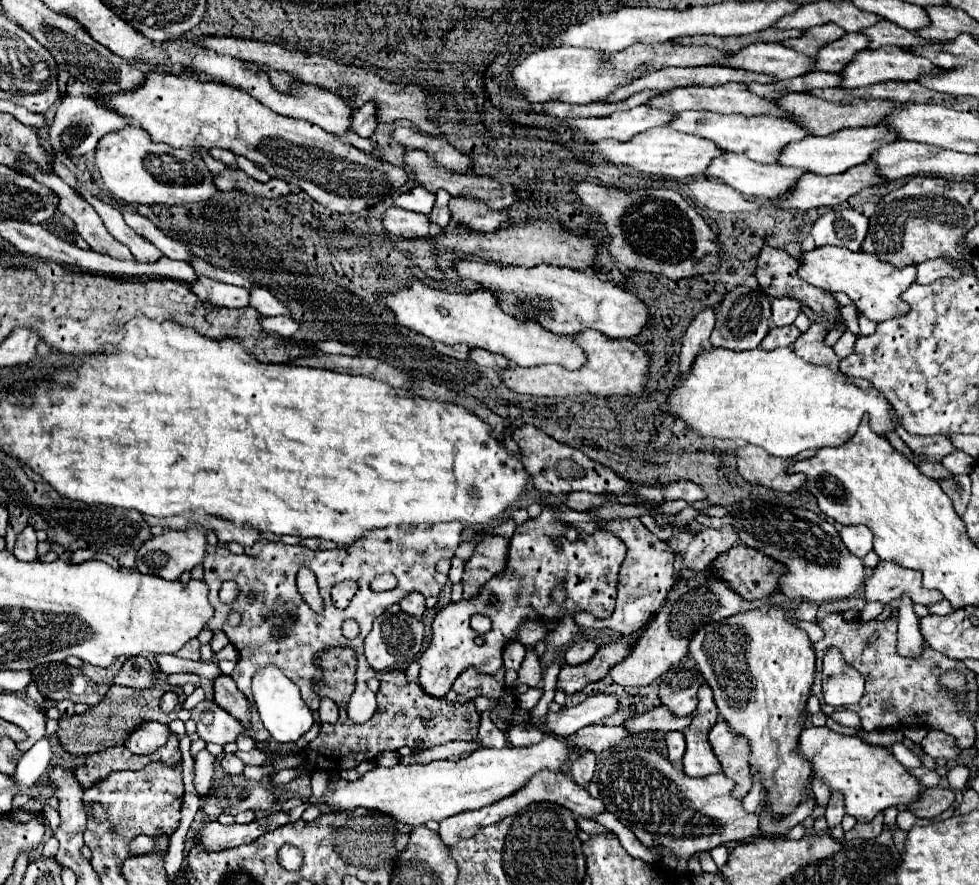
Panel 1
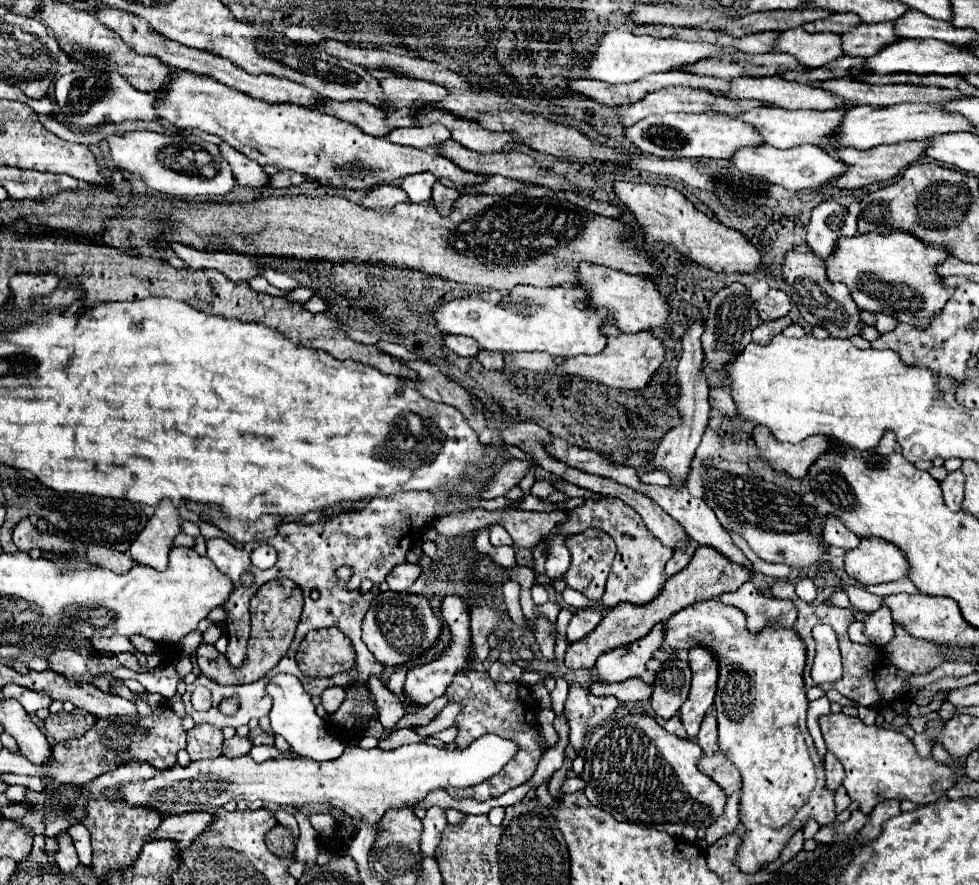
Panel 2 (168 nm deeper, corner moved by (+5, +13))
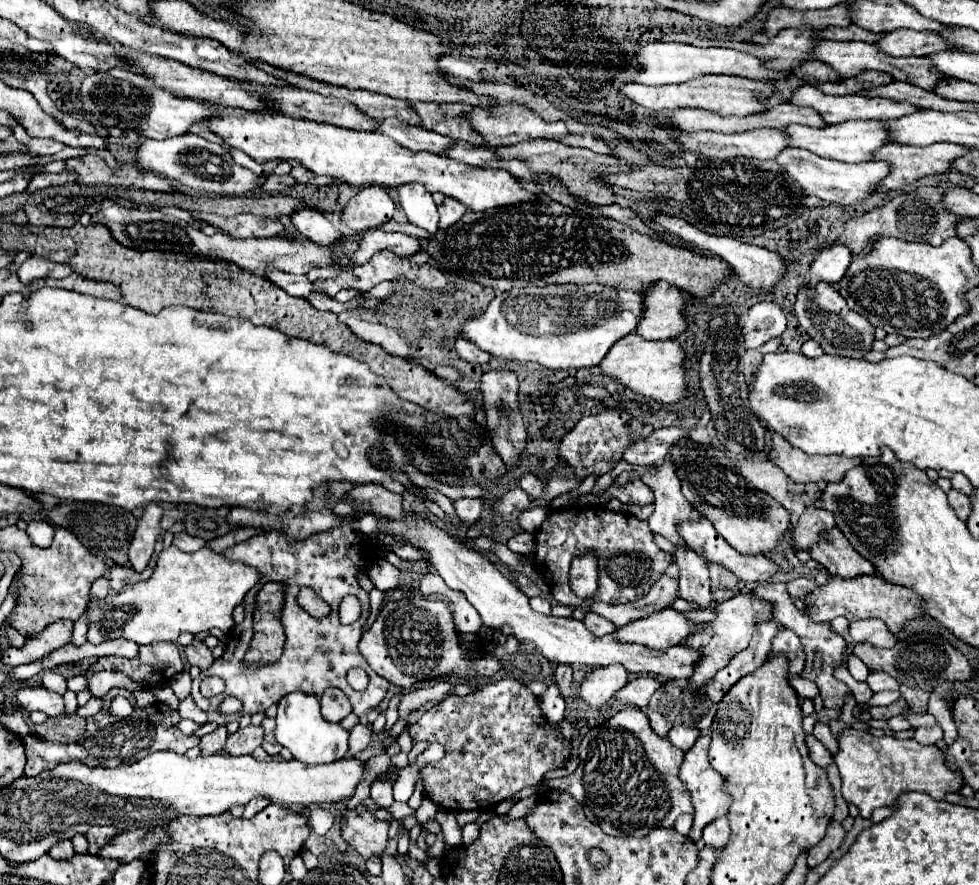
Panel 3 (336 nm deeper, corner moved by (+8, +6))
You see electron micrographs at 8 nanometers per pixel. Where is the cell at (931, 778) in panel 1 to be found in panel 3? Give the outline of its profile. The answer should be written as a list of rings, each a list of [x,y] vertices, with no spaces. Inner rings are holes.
[[[920,726],[920,728],[916,728],[914,738],[916,738],[920,744],[936,744],[936,742],[942,738],[942,728],[940,728],[940,726],[932,726],[932,728]]]

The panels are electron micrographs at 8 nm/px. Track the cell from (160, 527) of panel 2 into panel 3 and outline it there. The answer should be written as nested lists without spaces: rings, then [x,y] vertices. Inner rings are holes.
[[[152,502],[146,506],[142,520],[138,522],[138,528],[130,544],[130,554],[128,554],[130,564],[136,572],[142,572],[154,554],[154,544],[162,536],[162,528],[160,528],[162,514],[164,514],[164,508]]]

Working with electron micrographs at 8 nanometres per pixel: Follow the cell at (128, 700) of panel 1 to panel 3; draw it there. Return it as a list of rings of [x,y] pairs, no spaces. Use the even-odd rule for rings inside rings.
[[[54,716],[48,718],[44,724],[36,726],[36,734],[44,740],[54,740],[54,742],[76,742],[84,736],[86,732],[86,722],[82,716]]]

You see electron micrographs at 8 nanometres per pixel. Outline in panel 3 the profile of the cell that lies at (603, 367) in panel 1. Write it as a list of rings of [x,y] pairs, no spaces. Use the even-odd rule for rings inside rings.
[[[628,334],[610,348],[610,352],[600,362],[600,370],[636,394],[670,404],[682,400],[686,394],[682,360],[684,350],[674,340],[644,340],[638,334]]]

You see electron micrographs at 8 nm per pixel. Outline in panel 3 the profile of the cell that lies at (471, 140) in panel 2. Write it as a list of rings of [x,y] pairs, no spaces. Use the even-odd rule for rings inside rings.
[[[494,104],[490,108],[474,108],[472,112],[468,112],[468,120],[472,120],[472,128],[476,128],[476,132],[480,132],[480,136],[484,136],[484,140],[488,140],[488,144],[482,144],[482,148],[498,148],[498,146],[514,146],[520,142],[528,142],[528,140],[538,140],[538,138],[546,138],[546,140],[556,140],[562,142],[566,146],[578,146],[578,148],[590,148],[592,152],[598,154],[610,154],[612,146],[604,144],[598,136],[592,134],[570,134],[564,126],[564,122],[554,122],[554,124],[546,124],[542,122],[540,116],[536,116],[534,112],[530,112],[528,108],[520,106],[520,104]]]

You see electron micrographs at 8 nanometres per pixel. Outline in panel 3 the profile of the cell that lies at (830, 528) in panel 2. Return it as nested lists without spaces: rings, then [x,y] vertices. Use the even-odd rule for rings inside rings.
[[[810,506],[806,508],[806,512],[800,516],[800,520],[794,526],[794,534],[792,534],[792,546],[796,550],[806,550],[814,544],[818,544],[818,540],[822,538],[824,532],[832,530],[836,526],[832,512]]]

